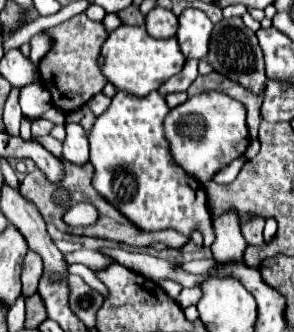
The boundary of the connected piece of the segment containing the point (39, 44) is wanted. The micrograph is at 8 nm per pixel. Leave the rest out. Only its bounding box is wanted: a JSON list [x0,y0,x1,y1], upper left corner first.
[29,32,51,64]

